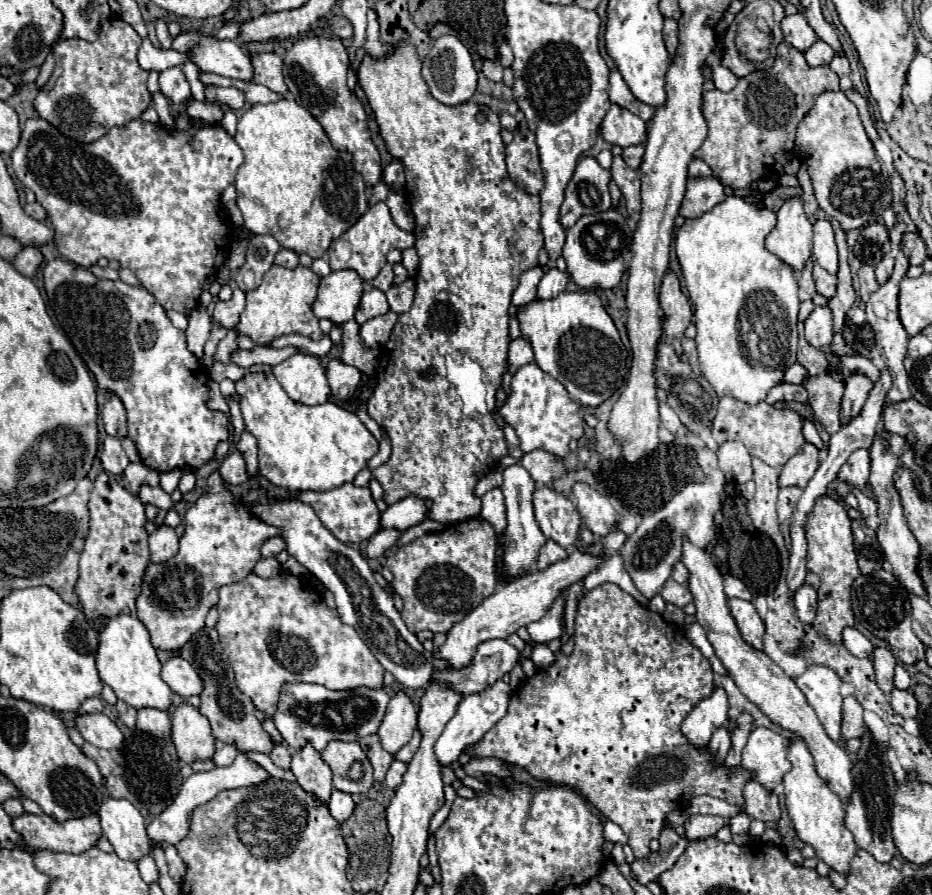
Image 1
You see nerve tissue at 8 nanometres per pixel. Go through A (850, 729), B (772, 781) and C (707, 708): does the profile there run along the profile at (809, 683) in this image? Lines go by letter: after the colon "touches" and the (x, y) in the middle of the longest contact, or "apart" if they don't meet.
A: touches (841, 722)
B: apart
C: apart

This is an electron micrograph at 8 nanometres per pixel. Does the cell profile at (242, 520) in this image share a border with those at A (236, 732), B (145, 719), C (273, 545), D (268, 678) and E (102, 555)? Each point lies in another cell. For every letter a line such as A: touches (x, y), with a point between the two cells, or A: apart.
A: touches (191, 636)
B: apart
C: touches (265, 541)
D: touches (228, 584)
E: touches (140, 588)

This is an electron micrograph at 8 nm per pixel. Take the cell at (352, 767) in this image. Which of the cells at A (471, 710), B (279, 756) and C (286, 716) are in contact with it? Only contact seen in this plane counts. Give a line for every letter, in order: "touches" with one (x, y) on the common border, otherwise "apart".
A: apart
B: apart
C: touches (339, 740)

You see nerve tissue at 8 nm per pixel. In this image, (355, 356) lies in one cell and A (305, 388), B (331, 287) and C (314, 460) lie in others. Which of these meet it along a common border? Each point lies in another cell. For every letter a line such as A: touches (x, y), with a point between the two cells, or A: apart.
A: apart
B: touches (346, 321)
C: apart

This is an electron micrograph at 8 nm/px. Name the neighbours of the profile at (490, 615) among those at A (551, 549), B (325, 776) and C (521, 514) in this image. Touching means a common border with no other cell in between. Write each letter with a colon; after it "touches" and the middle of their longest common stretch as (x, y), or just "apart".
A: touches (552, 562)
B: apart
C: touches (521, 573)

